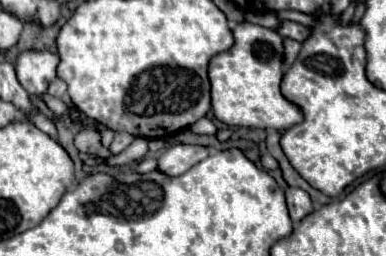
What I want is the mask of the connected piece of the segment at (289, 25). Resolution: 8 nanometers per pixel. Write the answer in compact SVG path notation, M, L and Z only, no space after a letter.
M282 21L278 33L284 37L290 37L294 41L304 41L310 35L310 27L300 25L300 23L292 23L292 21Z

